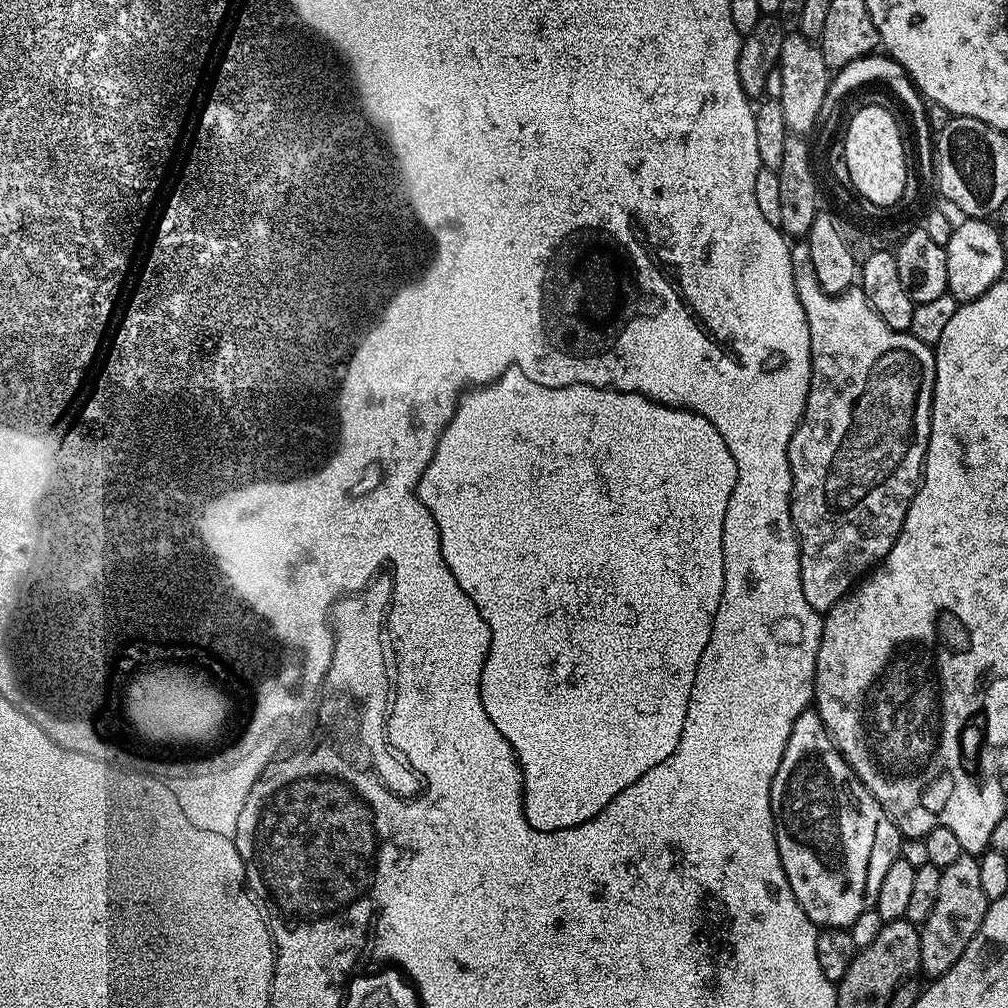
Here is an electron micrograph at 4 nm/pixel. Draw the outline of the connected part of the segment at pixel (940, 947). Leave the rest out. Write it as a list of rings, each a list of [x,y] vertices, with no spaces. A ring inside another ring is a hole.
[[[967,854],[954,858],[950,866],[940,869],[938,898],[934,898],[934,910],[924,919],[920,929],[920,971],[925,977],[935,978],[946,974],[958,958],[970,946],[974,934],[984,921],[990,901],[982,894],[982,881],[978,875],[979,859]]]

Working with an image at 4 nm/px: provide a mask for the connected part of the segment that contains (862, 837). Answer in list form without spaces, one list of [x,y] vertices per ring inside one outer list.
[[[815,710],[801,712],[800,717],[792,722],[792,729],[784,742],[784,753],[777,763],[776,773],[770,777],[768,806],[771,823],[776,826],[776,855],[782,858],[782,870],[784,871],[786,886],[792,891],[792,896],[798,898],[798,906],[806,914],[809,925],[819,926],[820,928],[851,929],[852,923],[858,918],[858,914],[876,907],[878,890],[882,887],[882,877],[886,875],[886,870],[890,870],[890,862],[894,862],[901,855],[900,843],[902,843],[902,837],[900,831],[896,828],[896,821],[873,798],[868,787],[856,777],[856,771],[844,761],[844,755],[836,749],[832,735],[826,730],[822,718]]]

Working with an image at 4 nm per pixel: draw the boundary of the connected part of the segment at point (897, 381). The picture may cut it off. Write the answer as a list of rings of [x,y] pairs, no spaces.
[[[796,242],[791,245],[792,249],[792,269],[794,270],[794,290],[800,299],[800,310],[806,314],[806,322],[808,323],[808,354],[810,357],[810,375],[808,377],[808,397],[806,398],[806,406],[802,410],[800,425],[792,432],[790,438],[790,446],[788,447],[788,461],[790,462],[790,474],[792,475],[792,501],[790,502],[790,514],[792,515],[792,527],[794,535],[800,541],[800,592],[806,594],[806,602],[808,607],[813,608],[817,614],[827,614],[831,608],[835,606],[844,596],[852,591],[854,585],[869,570],[877,567],[880,561],[884,559],[885,554],[894,546],[894,542],[898,538],[898,534],[902,530],[902,522],[906,518],[906,510],[910,506],[910,502],[914,498],[914,494],[920,488],[920,478],[924,474],[924,459],[926,458],[926,450],[928,449],[928,439],[930,438],[930,422],[932,421],[932,395],[934,394],[934,382],[936,381],[936,357],[933,349],[929,345],[923,344],[918,338],[912,336],[910,331],[899,332],[890,326],[886,326],[886,322],[882,322],[882,318],[878,318],[878,314],[874,310],[874,306],[870,306],[870,302],[866,298],[863,288],[853,286],[847,288],[844,292],[838,293],[837,296],[826,294],[826,290],[822,290],[822,286],[818,286],[818,274],[814,274],[814,262],[810,262],[810,246],[807,242]]]

